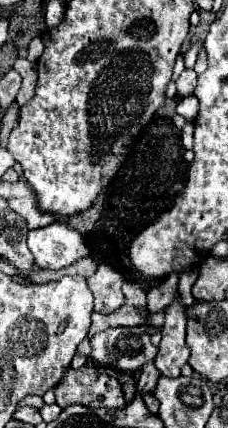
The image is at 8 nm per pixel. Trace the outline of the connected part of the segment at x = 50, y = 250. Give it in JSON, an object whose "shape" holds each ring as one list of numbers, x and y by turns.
{"shape":[[52,223,28,233,28,249,40,269,62,269,90,255,84,237,64,223]]}

